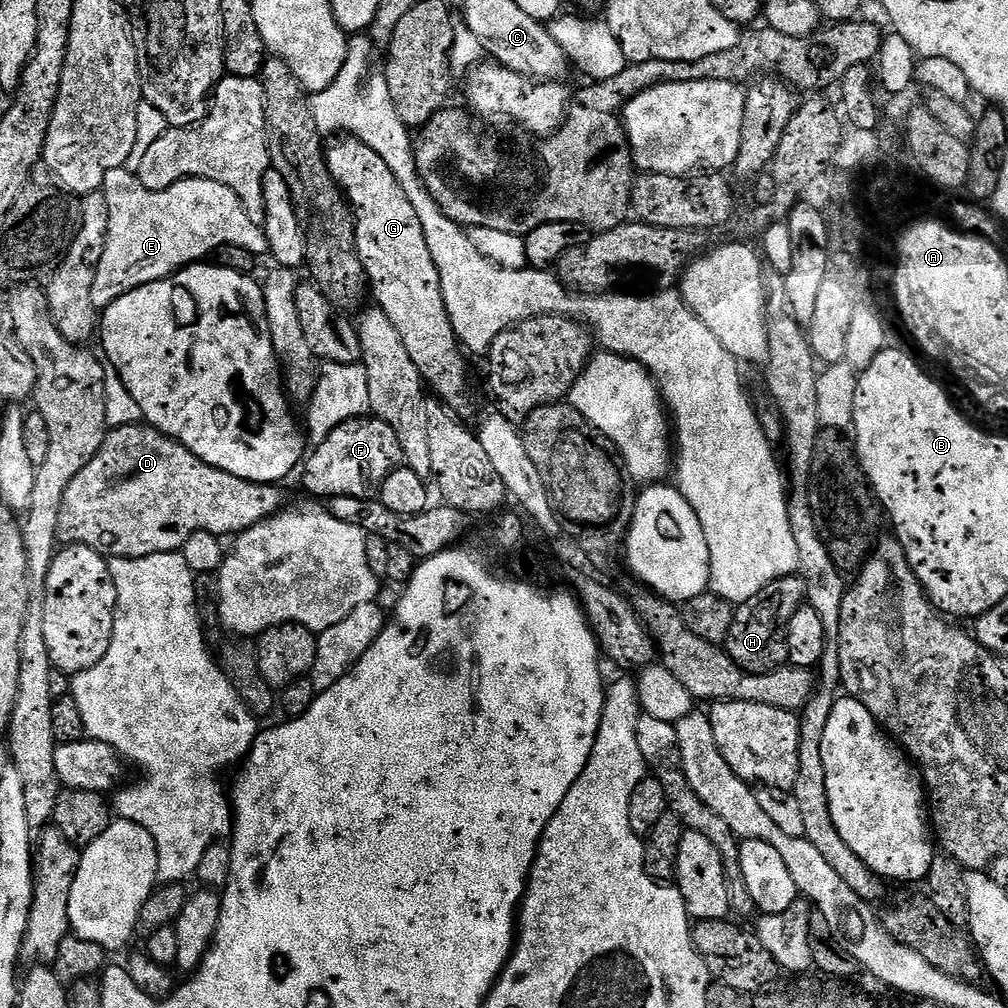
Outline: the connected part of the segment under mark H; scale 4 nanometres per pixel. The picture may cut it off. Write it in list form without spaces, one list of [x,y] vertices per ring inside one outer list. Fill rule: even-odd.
[[[793,574],[770,582],[754,598],[750,598],[745,604],[739,605],[736,608],[736,617],[726,641],[726,650],[730,654],[730,658],[734,658],[734,662],[738,662],[738,666],[742,666],[742,670],[750,674],[770,674],[774,670],[785,667],[788,664],[790,620],[794,618],[794,614],[798,614],[800,608],[805,607],[807,599],[808,587],[803,575]]]

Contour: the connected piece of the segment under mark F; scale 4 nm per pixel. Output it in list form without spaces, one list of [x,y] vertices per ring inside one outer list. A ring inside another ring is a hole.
[[[365,414],[357,416],[354,420],[348,420],[342,426],[335,428],[322,443],[315,445],[307,453],[302,464],[304,488],[310,495],[324,496],[323,498],[349,496],[350,498],[370,500],[379,493],[382,482],[386,482],[386,478],[390,478],[392,471],[403,464],[402,442],[398,442],[398,434],[394,434],[394,426]]]

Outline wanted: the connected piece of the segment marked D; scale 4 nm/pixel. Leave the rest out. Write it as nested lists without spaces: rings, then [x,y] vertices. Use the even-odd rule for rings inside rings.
[[[144,422],[131,424],[130,426],[111,429],[107,438],[102,442],[102,450],[98,450],[98,454],[94,454],[94,458],[90,458],[90,462],[86,462],[86,466],[82,470],[78,470],[78,474],[74,474],[70,486],[66,486],[66,494],[60,507],[58,536],[65,545],[81,544],[82,546],[90,546],[105,558],[114,556],[118,558],[146,558],[150,554],[180,552],[186,538],[190,538],[190,534],[195,532],[209,532],[218,537],[236,536],[246,529],[254,527],[255,524],[269,520],[271,516],[277,516],[285,507],[282,489],[283,487],[274,484],[259,484],[258,482],[250,482],[246,478],[234,478],[234,474],[226,474],[222,470],[202,462],[202,458],[198,458],[190,450],[186,450],[186,446],[182,446],[177,440],[171,440],[169,436],[162,434],[157,428]]]

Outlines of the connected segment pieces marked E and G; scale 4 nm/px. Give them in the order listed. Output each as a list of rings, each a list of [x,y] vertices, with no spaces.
[[[123,167],[106,174],[102,191],[106,206],[110,206],[110,226],[106,250],[94,274],[94,290],[90,290],[97,310],[109,308],[130,290],[165,280],[180,269],[211,257],[223,244],[242,246],[258,258],[269,251],[263,227],[250,219],[238,194],[230,186],[222,186],[222,182],[179,180],[174,186],[155,192],[146,190],[137,173]]]
[[[340,138],[336,145],[327,149],[328,169],[352,206],[356,217],[356,249],[358,258],[364,267],[364,275],[370,285],[375,307],[381,308],[394,322],[394,330],[402,334],[402,342],[410,353],[414,366],[418,366],[425,385],[432,388],[437,397],[449,408],[464,410],[468,404],[468,360],[465,349],[450,320],[446,302],[442,296],[442,282],[438,278],[438,266],[434,266],[434,257],[430,246],[426,244],[426,234],[422,232],[422,222],[418,220],[418,210],[410,202],[406,190],[398,182],[396,169],[388,164],[375,151],[373,145],[355,138]]]

